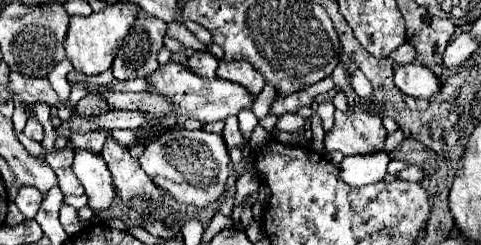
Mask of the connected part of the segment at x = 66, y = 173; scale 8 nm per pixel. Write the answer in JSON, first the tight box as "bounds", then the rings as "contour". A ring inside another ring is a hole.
{"bounds":[55,168,83,196],"contour":[[[59,168],[59,170],[55,170],[55,174],[59,178],[59,186],[61,186],[63,194],[77,194],[77,196],[83,194],[83,186],[75,178],[75,174],[73,174],[71,168]]]}

